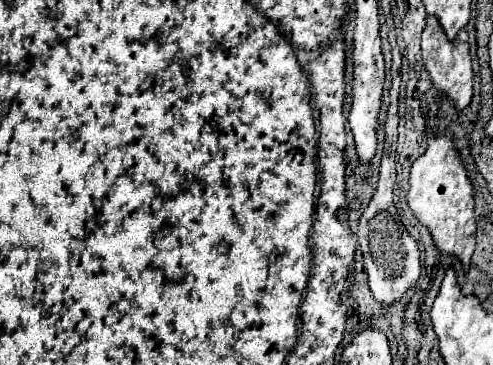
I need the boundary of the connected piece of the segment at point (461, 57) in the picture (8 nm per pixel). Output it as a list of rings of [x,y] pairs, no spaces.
[[[430,15],[426,21],[426,29],[422,33],[422,57],[424,57],[424,65],[430,73],[430,79],[434,81],[434,87],[440,89],[442,93],[446,93],[450,99],[454,99],[458,111],[468,107],[472,101],[472,95],[474,95],[474,87],[472,87],[474,71],[472,71],[470,45],[468,45],[466,31],[460,31],[458,39],[448,41],[440,21],[434,15]]]

